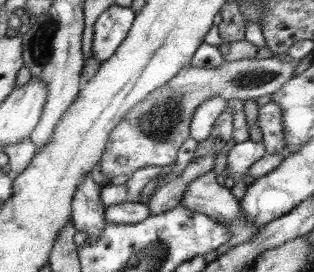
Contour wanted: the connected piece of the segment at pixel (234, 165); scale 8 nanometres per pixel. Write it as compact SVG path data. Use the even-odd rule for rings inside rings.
M244 141L236 143L234 148L228 153L228 163L226 169L228 174L238 182L247 176L247 170L258 160L266 155L262 142Z

